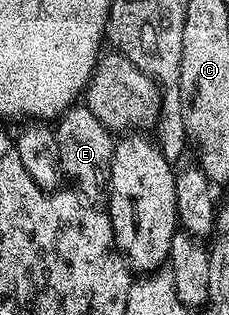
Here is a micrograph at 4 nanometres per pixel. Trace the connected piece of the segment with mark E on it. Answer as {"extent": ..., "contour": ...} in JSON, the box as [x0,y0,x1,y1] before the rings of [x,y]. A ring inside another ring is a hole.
{"extent":[53,104,116,200],"contour":[[[76,104],[60,114],[53,129],[57,136],[57,148],[61,152],[61,168],[64,175],[73,181],[74,189],[88,200],[104,197],[111,181],[111,161],[115,151],[116,139],[93,112],[84,104]]]}

